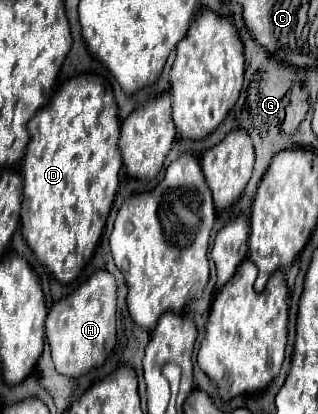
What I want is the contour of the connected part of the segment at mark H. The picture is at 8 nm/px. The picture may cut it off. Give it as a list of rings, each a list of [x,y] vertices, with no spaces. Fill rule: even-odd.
[[[98,269],[86,283],[82,283],[74,293],[56,301],[46,317],[46,341],[50,345],[50,355],[56,371],[66,377],[80,377],[92,367],[102,365],[116,345],[116,279],[106,269]]]

